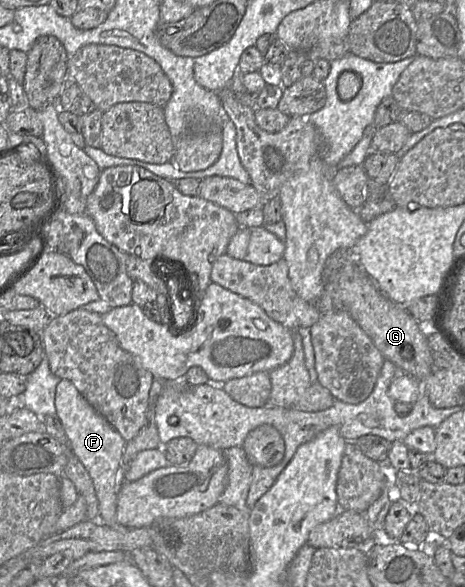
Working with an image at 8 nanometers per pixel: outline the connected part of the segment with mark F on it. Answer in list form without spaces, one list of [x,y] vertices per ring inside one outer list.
[[[61,379],[55,391],[55,409],[73,453],[88,471],[99,502],[99,518],[103,524],[117,524],[117,497],[123,483],[121,459],[127,441],[79,393],[71,381]]]

